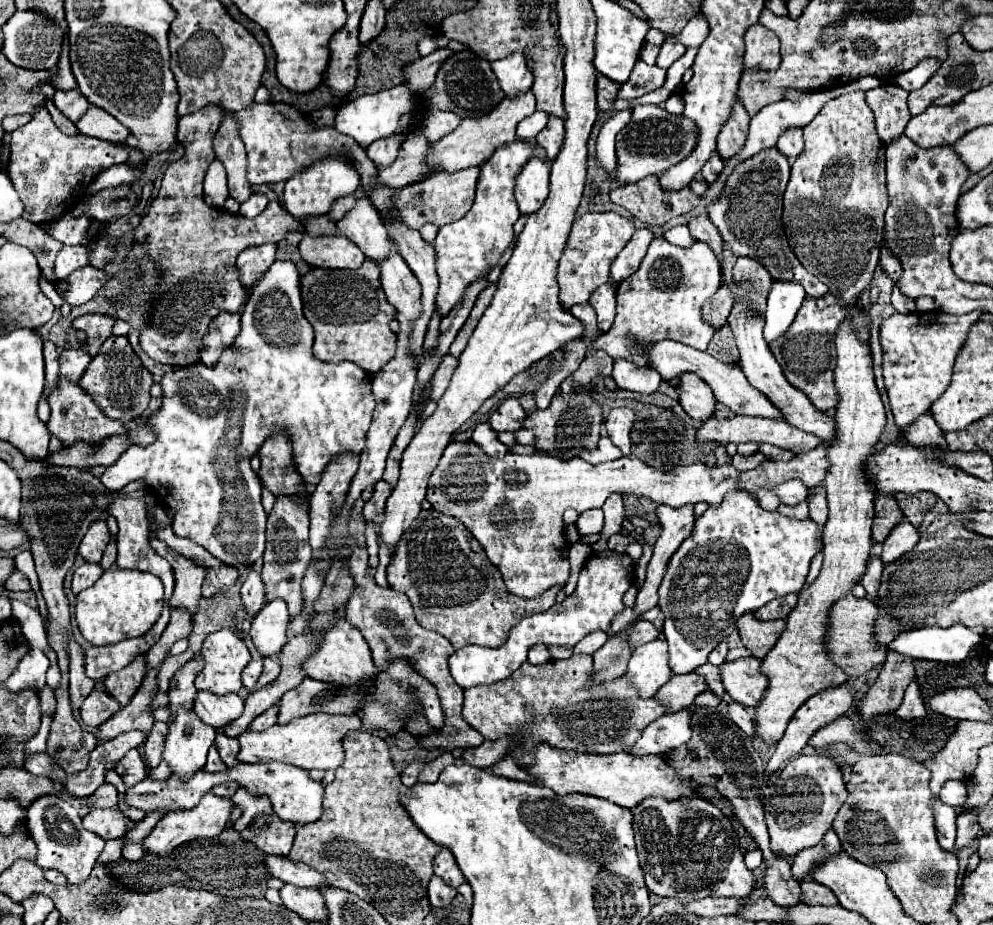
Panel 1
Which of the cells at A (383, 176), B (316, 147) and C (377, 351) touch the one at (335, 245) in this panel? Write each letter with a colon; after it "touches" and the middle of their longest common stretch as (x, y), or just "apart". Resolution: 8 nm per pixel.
A: apart
B: apart
C: touches (338, 268)

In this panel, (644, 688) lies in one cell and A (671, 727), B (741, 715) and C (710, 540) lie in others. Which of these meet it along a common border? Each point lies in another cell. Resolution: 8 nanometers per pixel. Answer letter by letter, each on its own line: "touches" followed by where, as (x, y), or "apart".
A: apart
B: apart
C: touches (668, 654)

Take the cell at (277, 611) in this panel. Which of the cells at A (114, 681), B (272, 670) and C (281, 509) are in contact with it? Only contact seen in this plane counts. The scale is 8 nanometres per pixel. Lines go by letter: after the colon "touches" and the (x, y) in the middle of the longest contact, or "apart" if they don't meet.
A: apart
B: touches (271, 656)
C: touches (282, 600)

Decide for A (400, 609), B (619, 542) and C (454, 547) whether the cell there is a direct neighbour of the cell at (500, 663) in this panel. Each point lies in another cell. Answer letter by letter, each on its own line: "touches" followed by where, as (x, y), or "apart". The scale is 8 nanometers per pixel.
A: touches (450, 673)
B: touches (615, 551)
C: touches (508, 631)

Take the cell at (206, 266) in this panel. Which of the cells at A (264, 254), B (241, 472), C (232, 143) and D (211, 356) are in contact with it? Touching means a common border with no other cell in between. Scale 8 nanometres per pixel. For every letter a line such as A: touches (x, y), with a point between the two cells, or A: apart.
A: touches (237, 258)
B: touches (244, 303)
C: touches (213, 138)
D: touches (209, 330)

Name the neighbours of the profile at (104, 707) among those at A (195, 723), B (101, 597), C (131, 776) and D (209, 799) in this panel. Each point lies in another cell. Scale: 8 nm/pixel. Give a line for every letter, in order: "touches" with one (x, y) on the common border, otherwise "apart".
A: apart
B: apart
C: apart
D: apart

